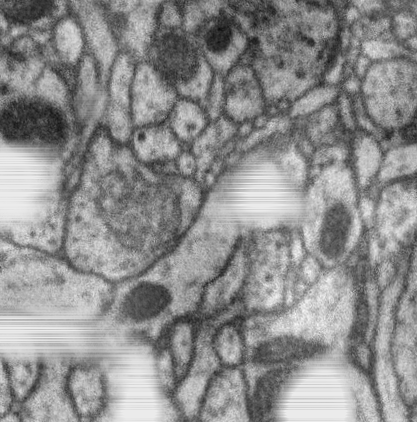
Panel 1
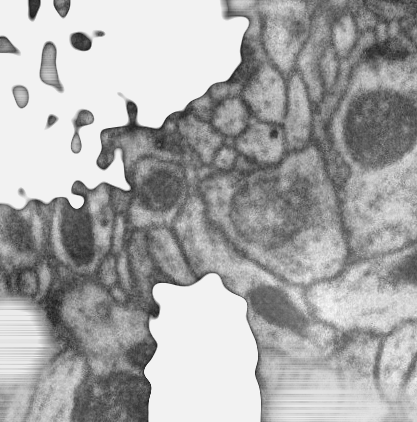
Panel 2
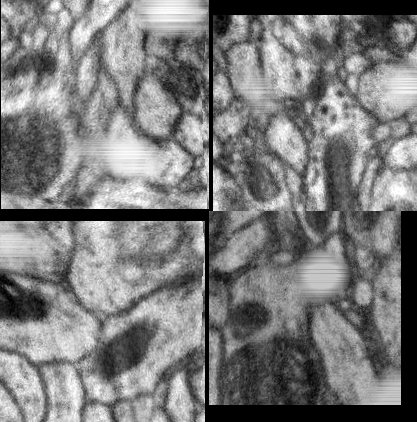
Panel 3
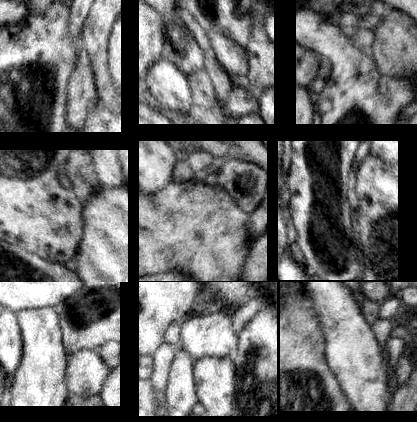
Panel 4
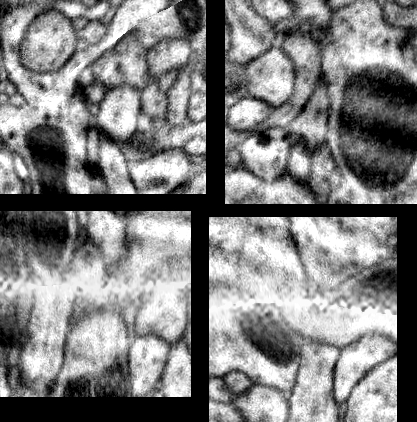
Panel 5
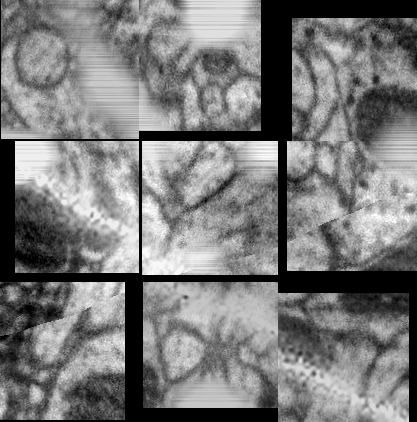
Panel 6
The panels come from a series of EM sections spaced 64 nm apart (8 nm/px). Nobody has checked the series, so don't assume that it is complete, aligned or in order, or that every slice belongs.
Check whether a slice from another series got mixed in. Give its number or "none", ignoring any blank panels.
none

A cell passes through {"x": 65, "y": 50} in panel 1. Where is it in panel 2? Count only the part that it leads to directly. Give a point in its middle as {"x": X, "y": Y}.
{"x": 343, "y": 36}

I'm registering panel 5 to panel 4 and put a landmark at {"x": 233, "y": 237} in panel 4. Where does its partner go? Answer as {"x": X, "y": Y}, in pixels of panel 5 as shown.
{"x": 152, "y": 225}

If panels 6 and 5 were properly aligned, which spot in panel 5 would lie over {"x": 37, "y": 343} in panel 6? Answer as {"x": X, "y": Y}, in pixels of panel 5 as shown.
{"x": 37, "y": 344}

